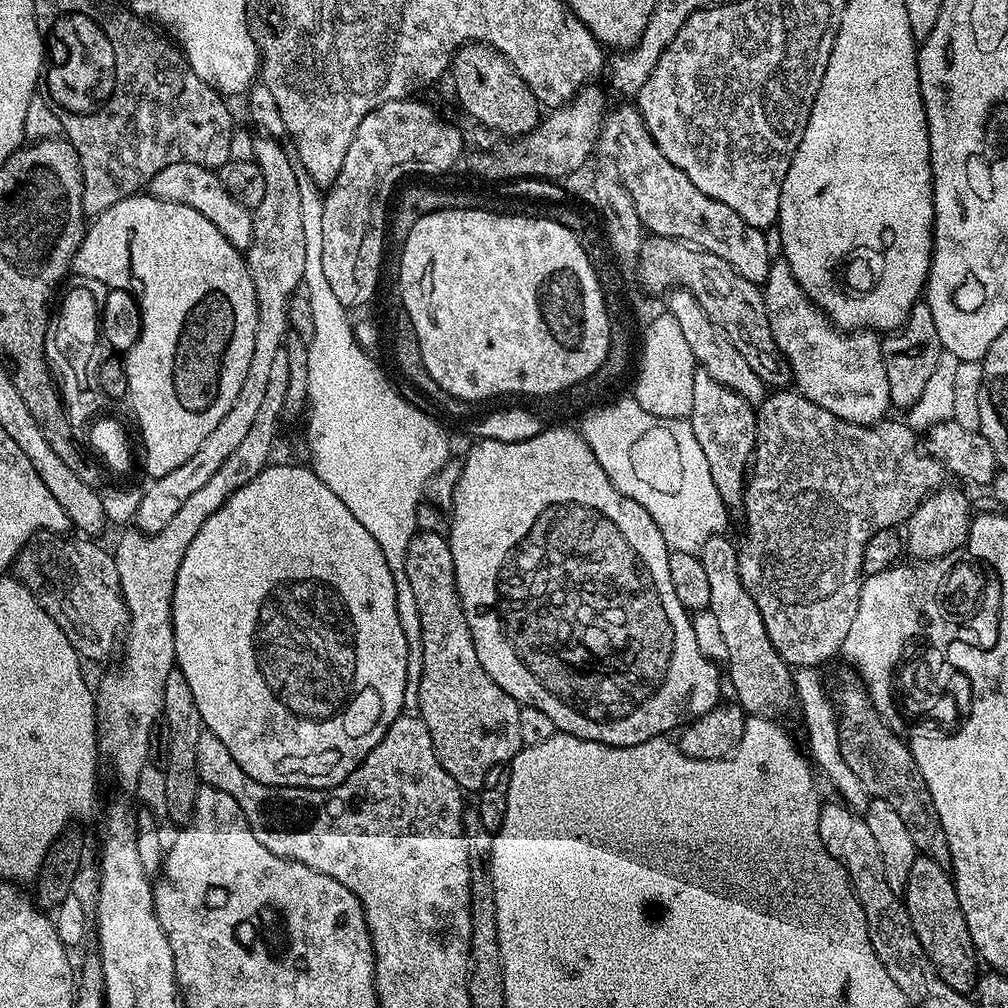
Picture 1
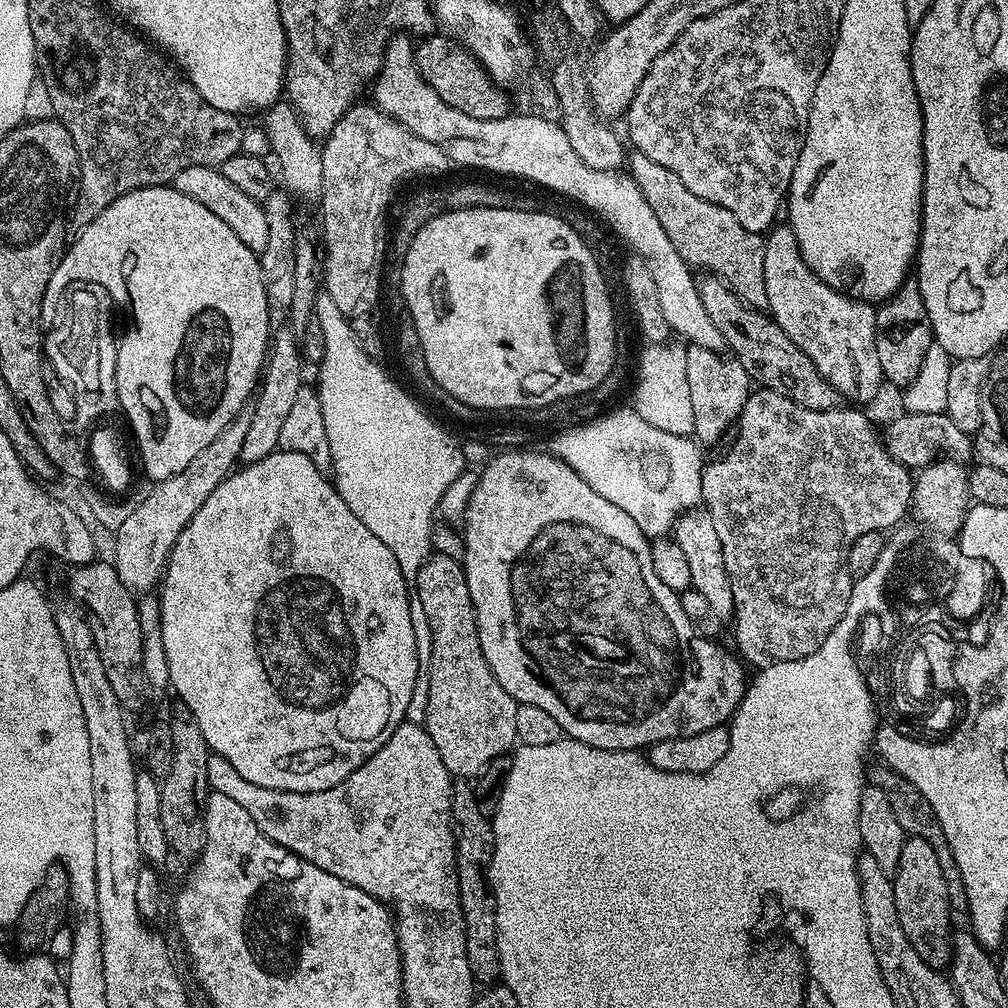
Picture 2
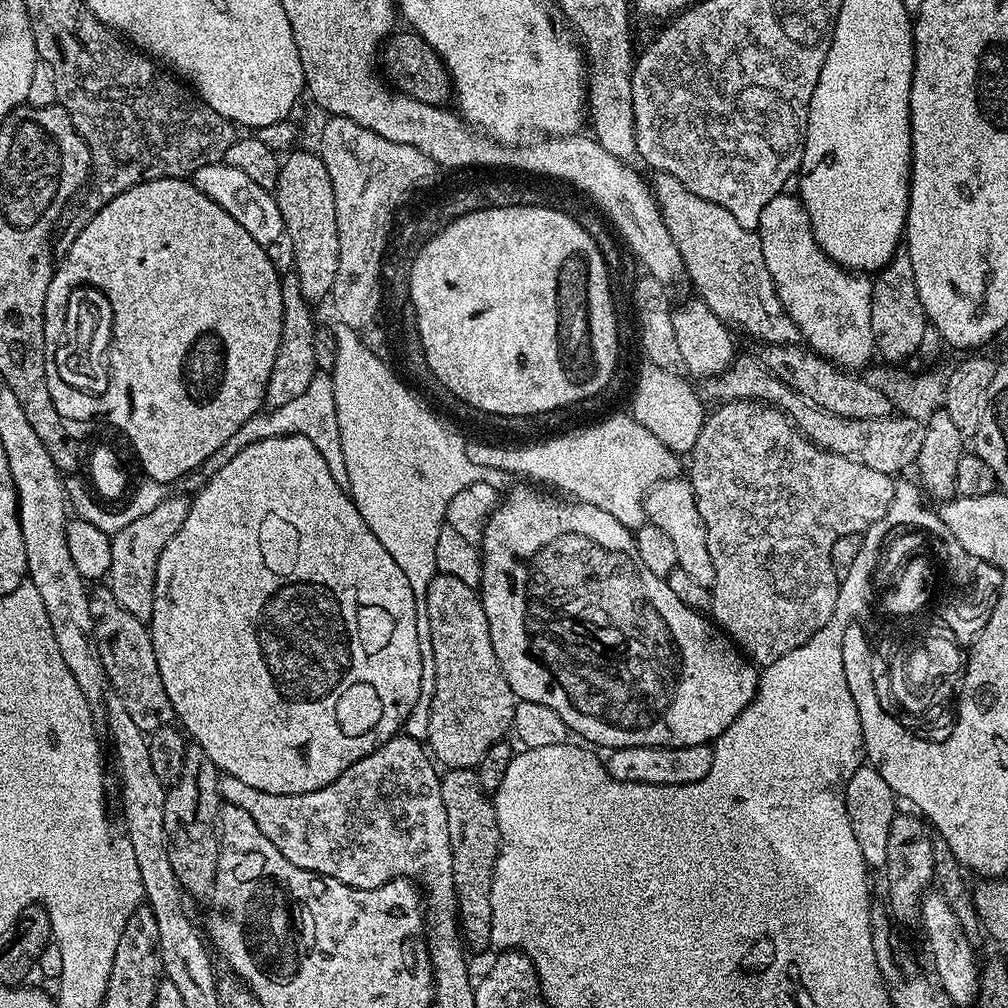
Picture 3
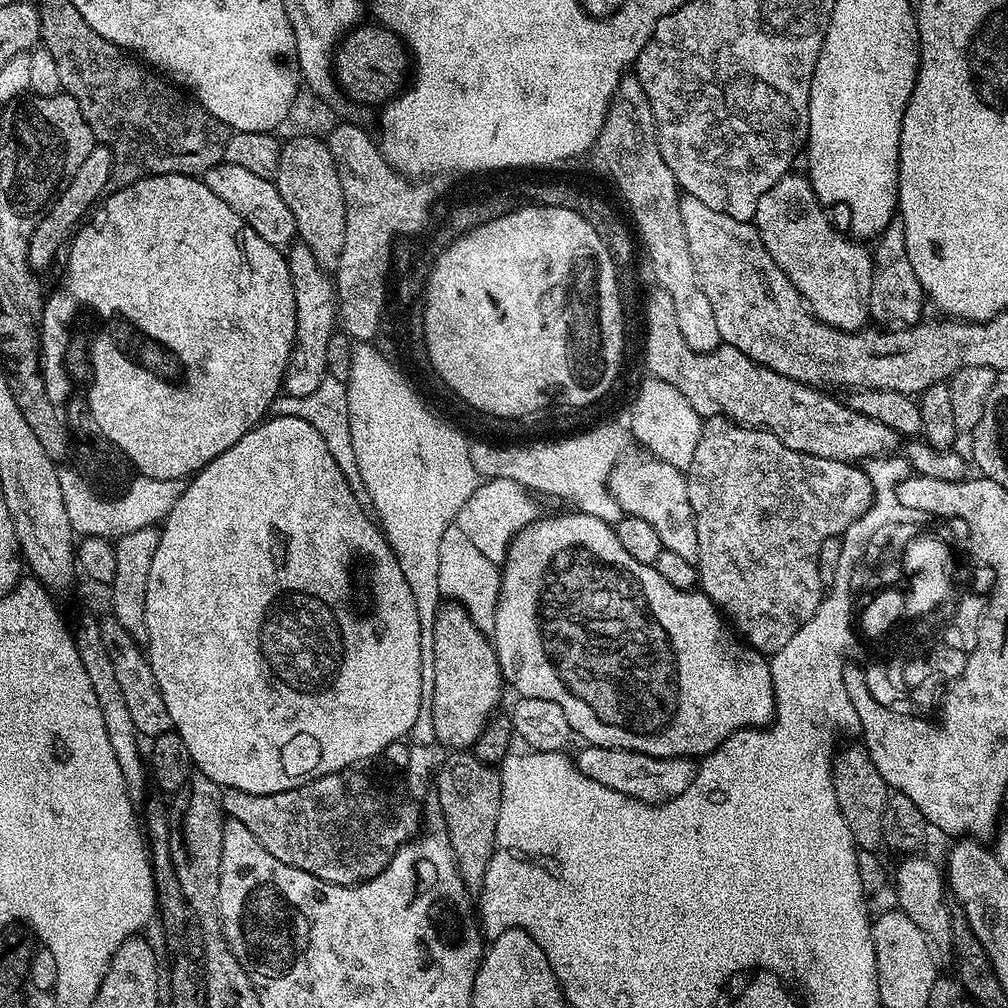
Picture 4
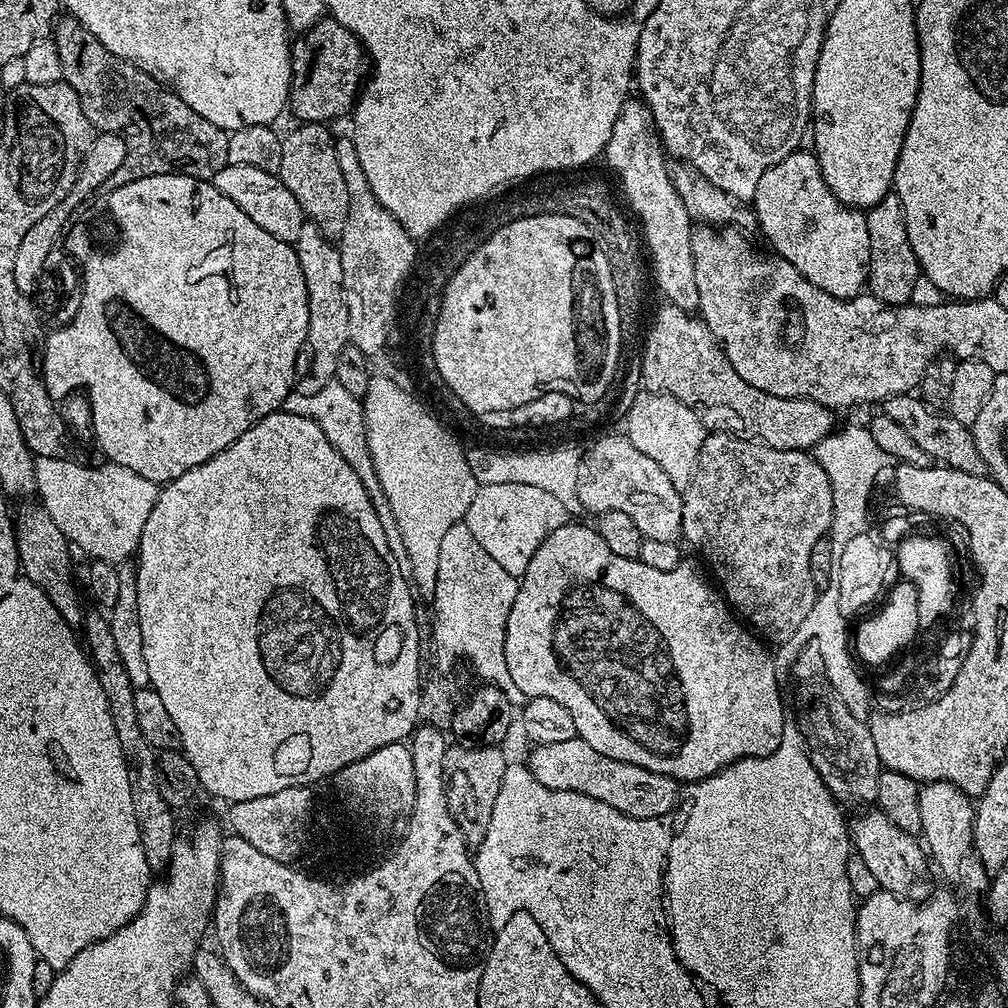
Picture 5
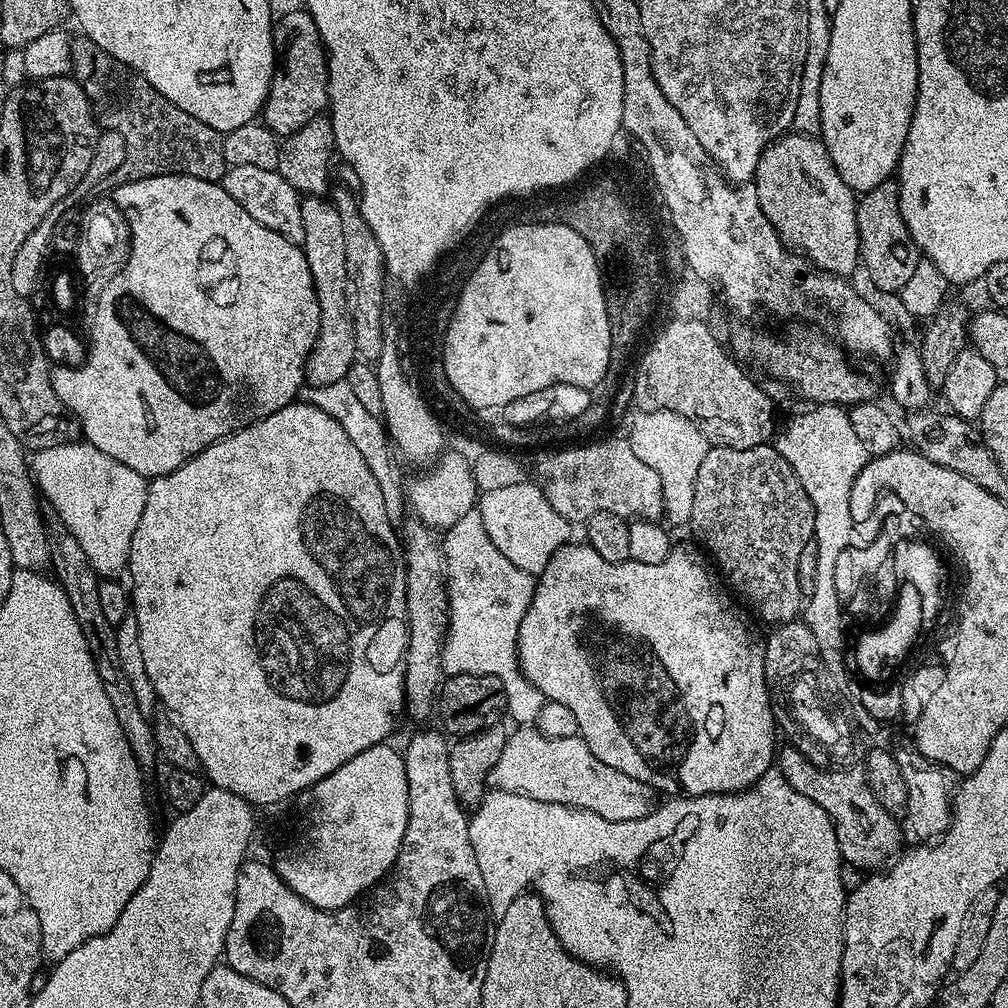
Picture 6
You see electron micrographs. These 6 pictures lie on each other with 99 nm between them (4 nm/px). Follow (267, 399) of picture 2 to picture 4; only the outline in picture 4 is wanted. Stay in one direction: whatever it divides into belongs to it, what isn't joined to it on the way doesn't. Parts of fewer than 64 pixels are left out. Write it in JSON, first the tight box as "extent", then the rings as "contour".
{"extent":[283,242,338,396],"contour":[[[296,242],[287,249],[290,278],[294,282],[296,302],[296,342],[284,375],[283,391],[290,396],[314,394],[328,375],[327,343],[338,328],[338,297],[333,277],[315,261],[309,246]]]}

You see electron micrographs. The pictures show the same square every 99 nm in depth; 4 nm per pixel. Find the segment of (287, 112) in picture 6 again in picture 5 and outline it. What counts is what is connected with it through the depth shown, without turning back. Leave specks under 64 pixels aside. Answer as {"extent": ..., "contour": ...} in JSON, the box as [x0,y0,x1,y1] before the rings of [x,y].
{"extent":[288,18,370,124],"contour":[[[321,18],[311,25],[303,34],[291,41],[292,77],[288,91],[288,108],[297,116],[297,121],[306,124],[324,124],[328,120],[336,120],[339,116],[347,117],[351,113],[360,89],[370,71],[370,61],[364,51],[364,43],[331,18]]]}

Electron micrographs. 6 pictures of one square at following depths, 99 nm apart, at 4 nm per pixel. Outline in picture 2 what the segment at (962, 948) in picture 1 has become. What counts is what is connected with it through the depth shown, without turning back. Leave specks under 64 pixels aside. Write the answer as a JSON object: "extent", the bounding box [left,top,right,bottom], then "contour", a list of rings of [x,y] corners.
{"extent":[892,836,954,970],"contour":[[[917,836],[905,839],[892,876],[892,885],[894,910],[898,910],[898,922],[902,922],[906,938],[910,938],[910,946],[918,950],[918,958],[922,958],[926,966],[937,970],[947,969],[952,963],[954,909],[948,902],[946,878],[942,874],[942,866],[938,866],[938,854],[934,854],[934,846],[930,846],[930,842]]]}

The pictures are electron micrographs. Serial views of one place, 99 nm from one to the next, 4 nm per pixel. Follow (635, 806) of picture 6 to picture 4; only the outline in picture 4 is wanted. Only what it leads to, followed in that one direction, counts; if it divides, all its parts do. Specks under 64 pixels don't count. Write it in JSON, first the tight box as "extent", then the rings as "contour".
{"extent":[574,746,698,804],"contour":[[[591,746],[581,749],[580,753],[575,753],[574,763],[582,774],[586,774],[594,782],[602,782],[602,786],[610,786],[610,790],[618,790],[618,794],[641,800],[643,804],[664,804],[678,798],[678,794],[686,794],[686,790],[690,790],[694,782],[698,767],[697,761],[687,756],[662,758],[621,748]]]}

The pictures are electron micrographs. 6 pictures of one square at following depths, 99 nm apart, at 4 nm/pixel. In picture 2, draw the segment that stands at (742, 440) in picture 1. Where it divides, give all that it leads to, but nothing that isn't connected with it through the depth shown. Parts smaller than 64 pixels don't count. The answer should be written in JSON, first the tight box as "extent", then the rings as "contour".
{"extent":[686,344,750,445],"contour":[[[688,344],[687,349],[686,379],[694,409],[694,436],[701,445],[716,444],[720,436],[727,437],[733,431],[750,391],[750,377],[736,359],[724,356],[723,351],[715,352],[697,344]]]}

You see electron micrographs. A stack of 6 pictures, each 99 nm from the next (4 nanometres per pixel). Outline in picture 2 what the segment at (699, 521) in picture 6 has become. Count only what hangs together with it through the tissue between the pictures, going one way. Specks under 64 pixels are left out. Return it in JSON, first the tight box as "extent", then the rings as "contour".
{"extent":[702,387,914,670],"contour":[[[757,387],[749,391],[740,411],[740,417],[736,419],[734,435],[731,437],[732,445],[713,464],[712,461],[705,463],[702,470],[702,504],[709,518],[714,522],[714,530],[718,530],[718,539],[722,542],[722,556],[726,558],[726,574],[732,583],[736,607],[734,613],[736,644],[740,647],[739,655],[745,661],[748,659],[753,664],[753,669],[759,670],[765,668],[767,664],[797,660],[806,658],[806,654],[814,654],[814,650],[822,646],[826,634],[830,634],[830,630],[838,626],[850,602],[854,577],[852,571],[848,569],[848,547],[858,538],[862,538],[862,534],[891,529],[903,521],[900,519],[904,515],[909,515],[914,483],[913,473],[890,455],[884,447],[881,433],[878,428],[876,432],[875,426],[872,425],[871,418],[856,408],[859,407],[841,406],[830,410],[806,410],[806,406],[798,406],[798,402],[774,390]]]}

